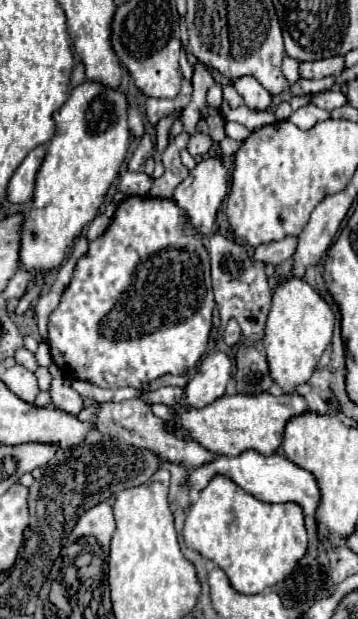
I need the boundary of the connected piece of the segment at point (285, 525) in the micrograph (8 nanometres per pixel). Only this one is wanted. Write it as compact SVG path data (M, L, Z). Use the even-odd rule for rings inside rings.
M221 475L209 481L209 485L201 491L199 501L189 509L185 519L183 539L187 547L201 553L205 559L211 559L213 563L217 563L229 577L231 587L243 595L261 593L267 587L273 587L275 583L283 581L297 568L299 559L307 551L307 531L303 523L303 511L297 503L281 503L281 505L263 503L255 499L253 495L245 493L231 479Z

